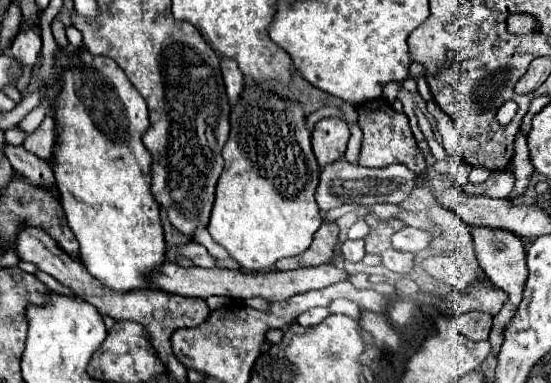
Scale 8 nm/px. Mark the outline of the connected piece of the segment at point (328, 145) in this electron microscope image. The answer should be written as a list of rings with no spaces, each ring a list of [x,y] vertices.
[[[328,117],[316,123],[312,131],[312,149],[318,163],[324,167],[336,161],[346,151],[346,143],[350,137],[348,125],[338,117]]]

